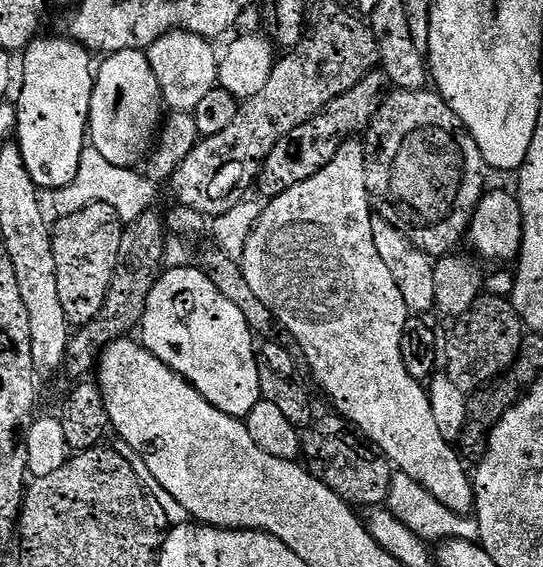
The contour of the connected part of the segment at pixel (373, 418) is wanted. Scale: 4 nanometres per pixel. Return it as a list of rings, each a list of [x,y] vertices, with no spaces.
[[[353,138],[341,146],[338,154],[334,154],[330,166],[318,170],[318,174],[314,174],[314,178],[306,178],[306,182],[298,182],[298,186],[290,186],[290,190],[286,190],[281,196],[271,197],[263,205],[258,222],[246,242],[242,261],[244,277],[246,282],[250,282],[250,290],[254,290],[254,294],[258,294],[258,302],[262,302],[262,306],[266,306],[272,311],[273,321],[279,327],[281,324],[296,339],[296,344],[304,351],[304,356],[308,359],[308,364],[312,367],[317,382],[324,387],[325,394],[332,399],[332,404],[336,407],[333,409],[338,410],[339,415],[343,416],[360,435],[365,436],[371,444],[380,448],[396,472],[414,478],[414,482],[418,482],[426,491],[434,494],[434,498],[438,498],[438,502],[442,502],[442,506],[454,510],[460,516],[467,516],[473,511],[476,502],[474,480],[459,451],[453,445],[448,444],[446,438],[442,438],[434,413],[430,410],[430,398],[425,385],[412,378],[403,365],[400,343],[402,342],[403,327],[406,326],[410,313],[406,302],[402,302],[402,290],[398,290],[398,282],[394,282],[394,277],[390,275],[390,269],[382,262],[382,258],[374,246],[373,219],[374,209],[372,203],[368,201],[368,191],[366,190],[364,145],[359,139]]]

